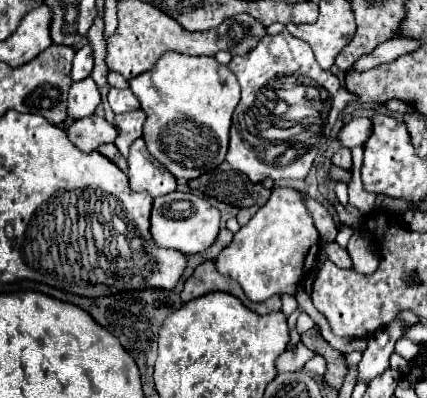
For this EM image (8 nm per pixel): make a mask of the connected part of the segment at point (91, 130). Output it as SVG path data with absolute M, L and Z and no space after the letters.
M90 115L86 119L74 121L66 129L66 133L68 133L68 139L82 153L96 151L100 145L112 143L116 139L116 129L104 117L98 117L98 115Z

